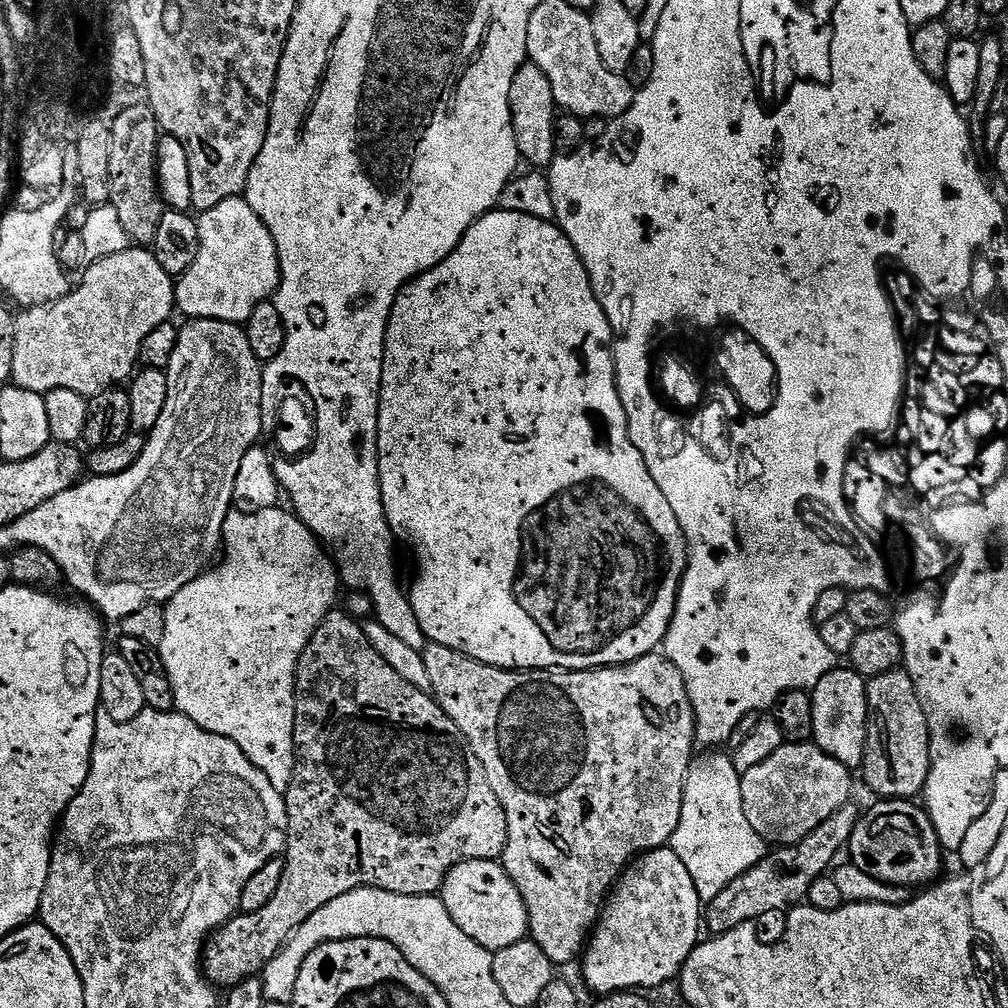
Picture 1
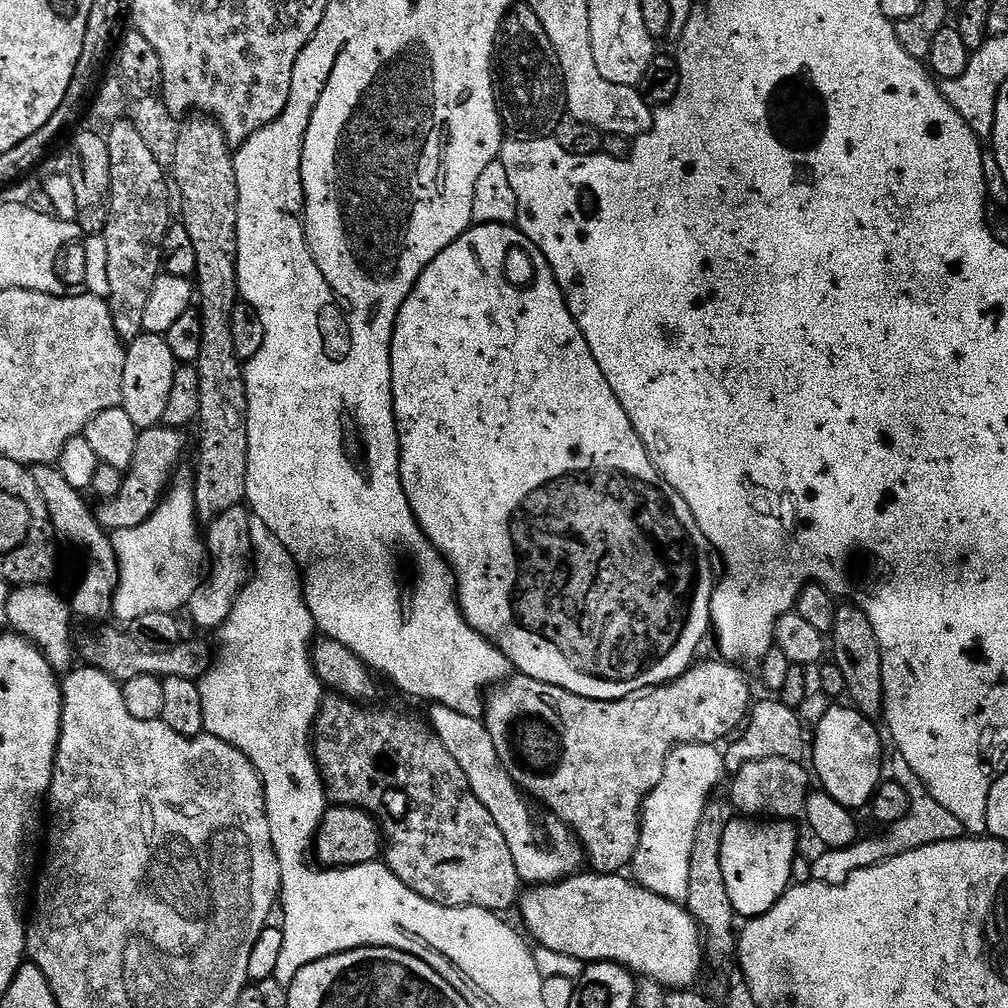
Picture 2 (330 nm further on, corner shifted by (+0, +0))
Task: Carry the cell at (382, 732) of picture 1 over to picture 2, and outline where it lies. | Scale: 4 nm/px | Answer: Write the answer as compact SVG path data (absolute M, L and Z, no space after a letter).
M339 694L325 695L320 705L316 723L312 725L312 754L316 758L316 765L329 801L336 806L345 804L351 808L364 808L371 816L375 816L382 826L386 841L387 866L402 883L410 886L410 890L414 890L414 894L443 908L481 908L497 914L504 914L507 908L515 909L522 895L522 881L514 866L514 854L510 854L510 846L506 846L506 838L502 838L502 830L498 830L494 818L490 818L490 810L486 810L486 806L478 802L474 790L470 790L470 782L466 782L466 774L462 774L462 766L458 766L458 762L450 758L446 746L442 746L442 742L427 723L419 724L418 721L411 720L410 717L403 716L402 713L395 712L392 708L372 707L376 706L365 706L363 703L348 700Z

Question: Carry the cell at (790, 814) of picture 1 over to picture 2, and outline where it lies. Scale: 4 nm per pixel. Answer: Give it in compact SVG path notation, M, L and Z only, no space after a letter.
M776 757L762 758L761 761L752 761L744 765L730 780L730 784L732 781L731 807L744 818L771 818L776 822L792 822L795 821L795 816L803 817L810 791L808 785L810 772L803 766L799 760L788 761Z

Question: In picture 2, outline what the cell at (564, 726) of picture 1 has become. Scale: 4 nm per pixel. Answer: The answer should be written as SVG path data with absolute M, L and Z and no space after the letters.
M723 659L708 660L705 664L701 662L693 663L691 668L686 669L678 679L670 684L660 684L657 688L646 688L642 692L635 692L621 700L595 700L594 698L582 698L578 694L570 694L570 690L562 690L558 686L550 686L546 682L538 682L529 676L519 674L509 675L508 679L495 685L487 693L486 707L482 717L486 727L490 730L490 738L494 738L494 750L498 750L498 758L502 766L514 778L525 796L531 798L537 805L545 804L558 819L564 824L569 824L576 833L575 839L581 848L584 849L584 855L587 863L592 864L591 871L596 874L620 874L631 865L634 854L638 850L640 841L640 814L644 806L644 800L662 782L668 755L675 748L682 744L714 744L719 745L720 740L727 741L733 735L732 731L739 729L747 721L749 711L754 703L752 688L748 685L748 680L739 672L739 667L725 662Z

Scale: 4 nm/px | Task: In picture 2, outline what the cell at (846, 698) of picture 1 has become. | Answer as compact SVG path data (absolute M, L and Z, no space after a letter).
M828 708L816 724L816 741L810 744L811 767L815 779L816 776L820 779L819 787L828 792L834 802L853 810L867 809L882 783L880 767L883 769L886 764L886 748L880 745L880 732L872 724L875 723L857 708Z

